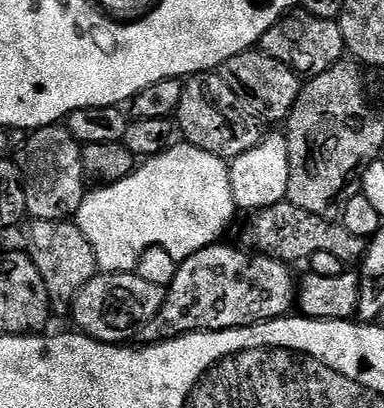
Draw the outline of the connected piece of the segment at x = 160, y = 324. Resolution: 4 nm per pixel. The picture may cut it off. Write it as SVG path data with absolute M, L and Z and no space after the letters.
M226 242L212 243L210 247L193 253L178 264L173 281L165 288L161 309L154 321L145 324L136 335L136 342L144 346L165 343L169 339L182 339L185 335L208 331L228 331L234 327L251 327L255 323L268 323L270 319L281 319L292 310L296 280L291 280L292 268L280 259L270 259L242 246L226 247Z

